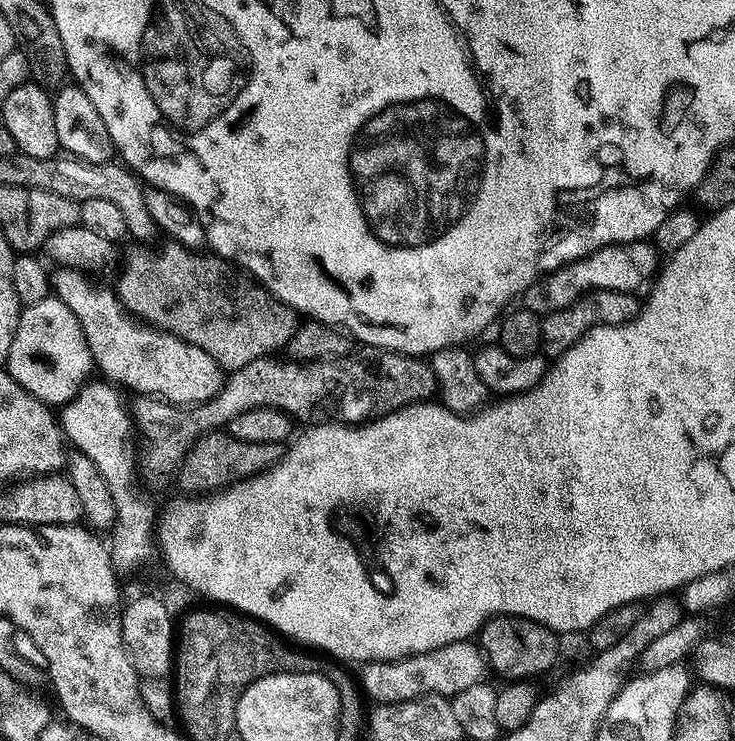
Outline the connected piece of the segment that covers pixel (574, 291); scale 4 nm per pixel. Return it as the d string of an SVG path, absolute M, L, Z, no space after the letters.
M635 240L629 244L611 244L535 280L524 291L523 307L530 309L535 316L543 318L549 316L554 310L562 310L566 306L570 306L588 292L598 290L636 292L644 283L647 285L657 275L662 264L660 258L662 256L655 243L648 240Z

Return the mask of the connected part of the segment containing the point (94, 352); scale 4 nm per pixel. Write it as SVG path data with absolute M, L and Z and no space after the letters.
M56 266L51 269L50 279L51 295L70 306L74 318L78 318L78 326L82 326L82 334L86 334L93 365L99 371L101 368L111 383L125 389L133 388L140 396L167 400L177 406L206 402L214 398L224 383L225 373L206 350L133 316L113 289L111 292L95 284L89 273Z

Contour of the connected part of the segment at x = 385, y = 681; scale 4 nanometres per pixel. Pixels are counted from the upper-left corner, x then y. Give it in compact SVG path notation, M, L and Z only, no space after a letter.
M472 640L450 642L422 654L404 656L401 660L370 660L358 672L358 684L363 695L376 704L397 704L403 700L416 700L420 696L447 696L449 698L470 690L470 686L485 683L484 672L489 671L479 643Z

